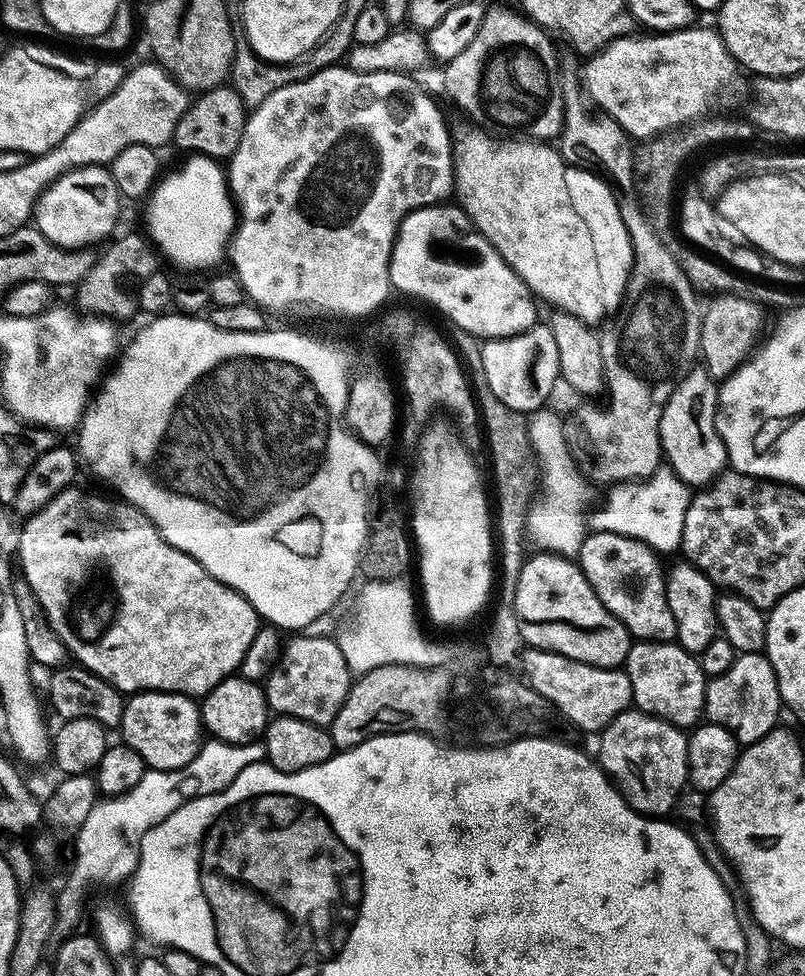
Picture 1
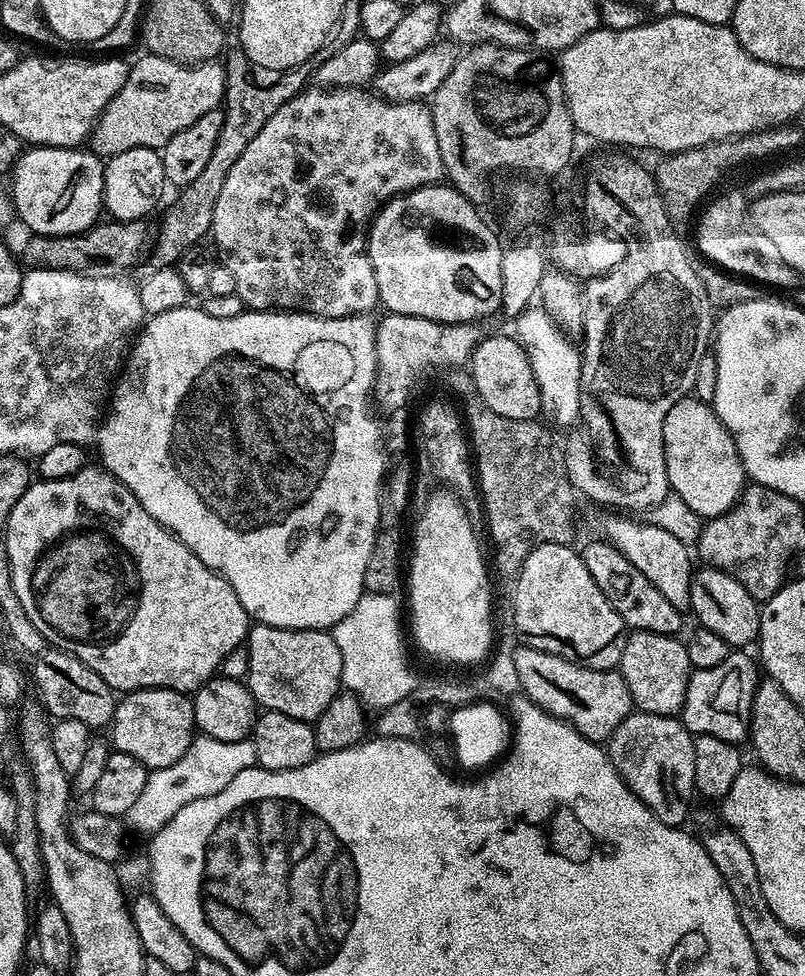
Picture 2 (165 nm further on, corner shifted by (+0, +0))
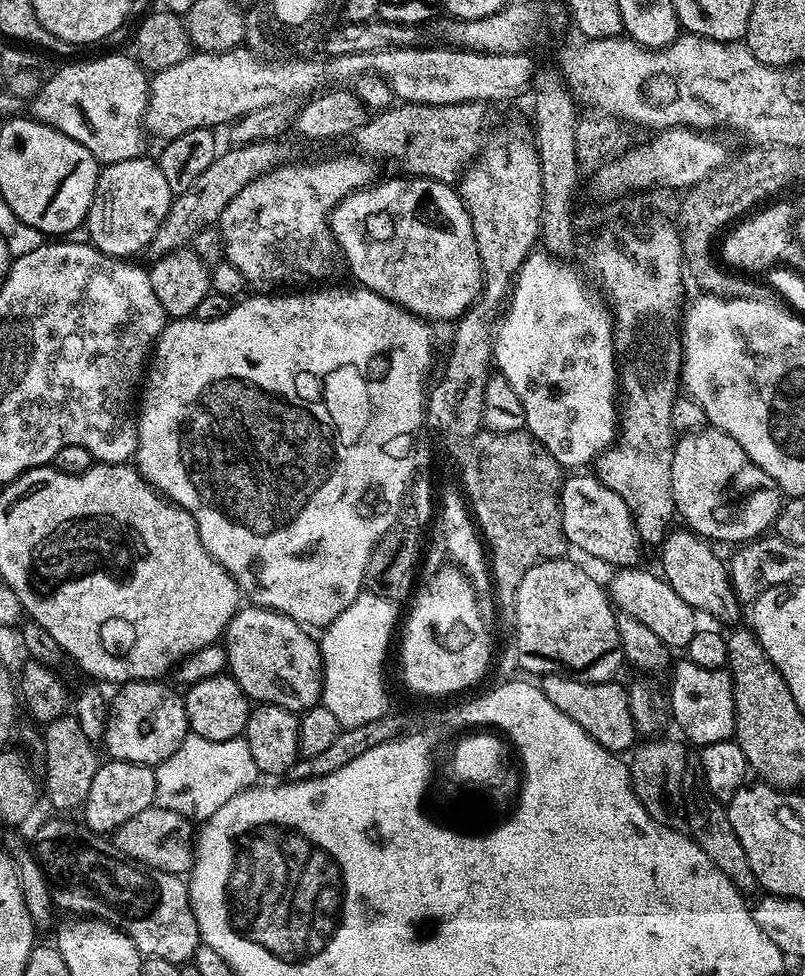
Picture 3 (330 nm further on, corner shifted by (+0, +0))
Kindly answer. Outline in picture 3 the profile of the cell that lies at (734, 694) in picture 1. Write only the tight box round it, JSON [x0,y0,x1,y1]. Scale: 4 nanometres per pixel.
[668,658,736,746]

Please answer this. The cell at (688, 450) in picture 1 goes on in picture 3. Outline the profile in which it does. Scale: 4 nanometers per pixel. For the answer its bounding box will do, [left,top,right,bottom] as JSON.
[672,426,782,546]

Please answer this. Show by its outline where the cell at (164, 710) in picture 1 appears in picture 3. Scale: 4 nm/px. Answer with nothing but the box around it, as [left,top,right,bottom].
[102,680,190,766]

